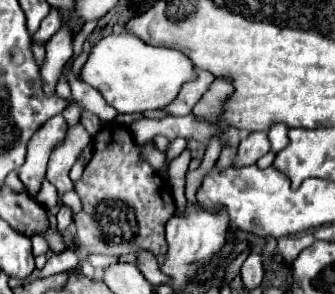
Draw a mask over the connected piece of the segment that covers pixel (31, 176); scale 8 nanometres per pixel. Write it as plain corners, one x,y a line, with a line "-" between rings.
54,116
32,136
28,144
26,162
18,170
18,176
26,186
26,192
30,194
30,198
36,198
36,194
40,192
42,182
46,180
48,158
52,150
64,142
66,130
68,130
68,124
64,116

